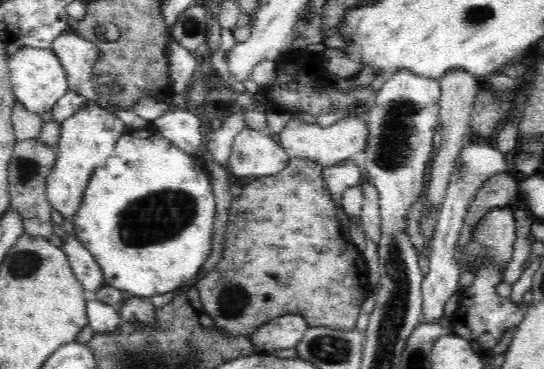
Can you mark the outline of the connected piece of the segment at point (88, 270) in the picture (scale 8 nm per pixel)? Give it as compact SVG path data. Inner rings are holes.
M68 235L65 240L62 240L62 244L76 280L81 283L84 290L96 294L106 283L103 270L92 253L82 245L77 236Z

